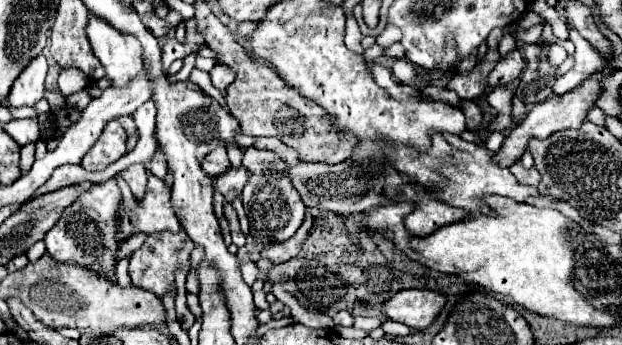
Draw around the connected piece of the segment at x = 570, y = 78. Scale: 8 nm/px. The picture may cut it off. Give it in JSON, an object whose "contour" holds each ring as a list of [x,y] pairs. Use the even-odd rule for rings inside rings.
{"contour":[[[570,27],[570,41],[576,45],[574,67],[566,75],[562,75],[560,79],[556,79],[556,83],[552,85],[552,93],[556,93],[556,95],[564,95],[566,91],[574,89],[586,77],[590,77],[592,73],[600,71],[602,65],[604,65],[600,53],[596,53],[592,49],[592,45],[588,41],[584,41],[584,37],[576,29],[572,29],[572,27]]]}

